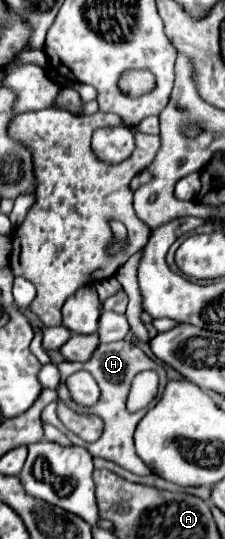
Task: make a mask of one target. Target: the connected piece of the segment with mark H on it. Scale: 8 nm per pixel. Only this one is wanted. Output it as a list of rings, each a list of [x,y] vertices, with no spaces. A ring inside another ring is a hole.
[[[120,340],[120,342],[110,342],[110,344],[100,344],[100,346],[98,346],[98,348],[96,348],[96,350],[94,350],[94,354],[92,354],[92,358],[90,358],[90,360],[88,360],[88,362],[82,362],[82,364],[78,364],[78,362],[60,362],[60,364],[58,364],[58,370],[60,370],[60,376],[62,376],[62,378],[66,378],[66,376],[70,376],[70,374],[72,374],[72,372],[76,372],[76,370],[88,370],[88,372],[90,372],[90,374],[92,374],[92,376],[94,376],[94,378],[96,378],[96,382],[98,382],[98,386],[100,386],[100,392],[102,392],[102,396],[100,396],[100,400],[98,400],[98,404],[96,404],[96,406],[92,406],[92,408],[76,408],[76,406],[72,406],[72,408],[74,408],[74,410],[80,410],[80,412],[88,412],[88,414],[92,414],[92,416],[100,416],[100,418],[102,418],[102,422],[104,422],[104,432],[102,432],[102,436],[100,436],[100,438],[98,438],[98,440],[96,440],[96,442],[84,442],[84,440],[80,440],[80,438],[78,438],[78,436],[76,436],[76,434],[74,434],[74,432],[70,432],[70,430],[68,430],[68,428],[66,428],[66,426],[62,426],[62,422],[60,422],[60,420],[58,420],[58,416],[56,416],[56,402],[52,402],[52,404],[48,404],[48,406],[46,406],[46,408],[44,408],[44,412],[42,412],[42,420],[44,420],[44,422],[48,422],[48,424],[54,424],[54,426],[56,426],[56,428],[58,428],[58,430],[60,430],[60,432],[64,432],[64,434],[66,434],[66,436],[68,436],[68,438],[70,438],[70,440],[72,440],[72,444],[78,444],[78,446],[84,446],[84,448],[86,448],[86,450],[88,450],[88,452],[90,452],[90,454],[92,454],[92,456],[94,456],[94,458],[104,458],[104,460],[112,460],[112,462],[116,462],[116,464],[118,464],[118,466],[122,466],[122,468],[126,468],[126,470],[130,470],[130,472],[134,472],[134,474],[140,474],[140,476],[146,476],[146,474],[150,474],[150,468],[148,468],[148,466],[146,466],[146,464],[144,464],[144,462],[142,462],[142,460],[140,460],[140,458],[138,458],[138,456],[136,456],[136,452],[134,452],[134,442],[132,442],[132,436],[134,436],[134,430],[136,430],[136,424],[138,424],[138,422],[140,422],[140,418],[142,418],[142,416],[144,416],[144,414],[146,414],[146,408],[152,408],[152,406],[154,406],[154,404],[156,404],[156,402],[158,402],[158,398],[160,398],[160,394],[162,394],[162,390],[164,390],[164,386],[166,386],[166,382],[168,382],[168,378],[166,378],[166,372],[164,372],[164,368],[162,368],[162,366],[160,366],[160,364],[156,364],[156,362],[154,362],[154,360],[152,360],[152,358],[148,358],[148,356],[146,356],[146,354],[144,354],[144,352],[142,352],[142,350],[140,350],[140,348],[138,348],[138,346],[136,346],[136,344],[134,344],[134,342],[130,342],[130,340]],[[142,370],[156,370],[156,374],[158,374],[158,378],[160,378],[160,392],[158,392],[158,396],[156,396],[156,398],[154,398],[154,400],[152,400],[152,404],[150,404],[150,406],[146,406],[146,408],[144,408],[144,410],[138,410],[138,412],[128,412],[128,410],[126,410],[126,396],[128,396],[128,390],[130,390],[130,382],[132,382],[132,378],[134,378],[134,376],[136,376],[136,374],[138,374],[138,372],[142,372]]]

